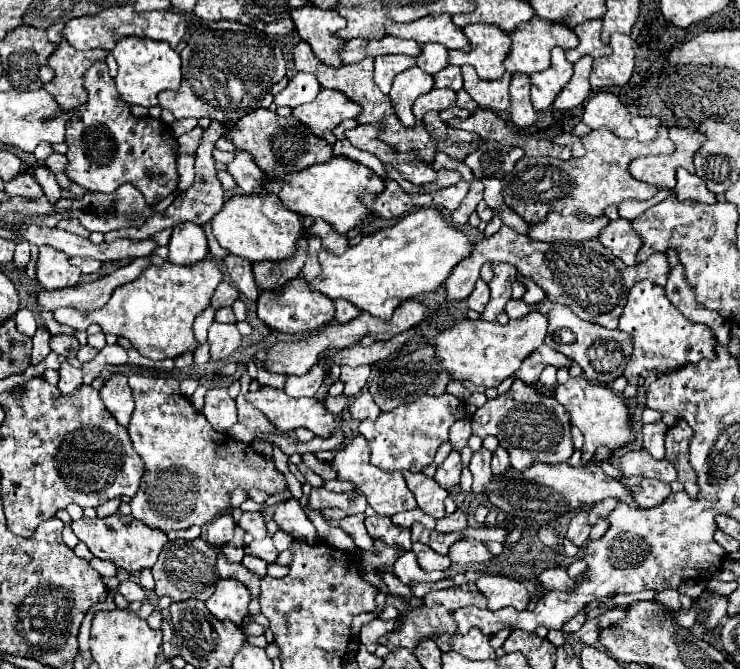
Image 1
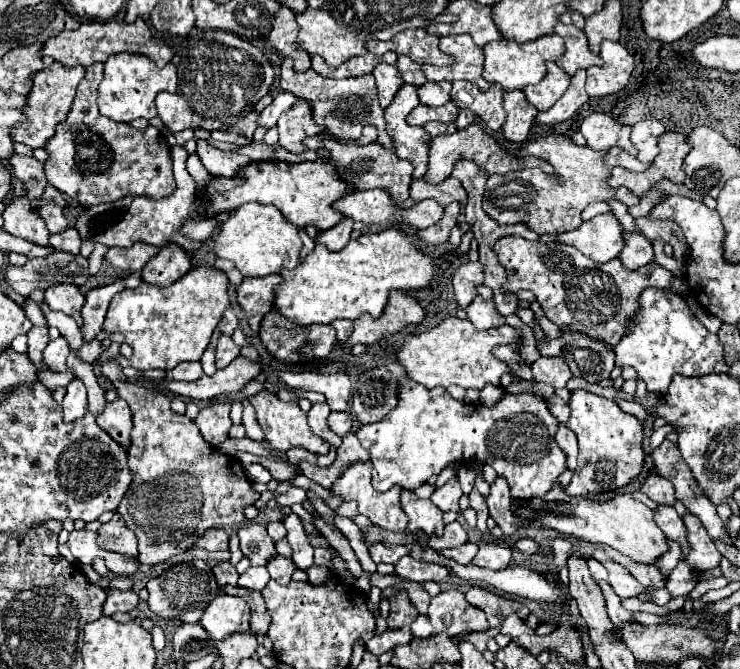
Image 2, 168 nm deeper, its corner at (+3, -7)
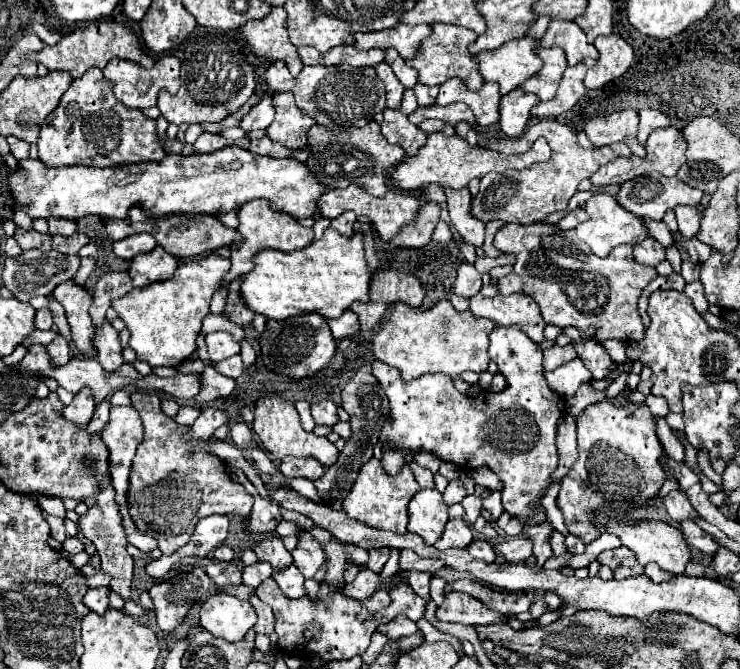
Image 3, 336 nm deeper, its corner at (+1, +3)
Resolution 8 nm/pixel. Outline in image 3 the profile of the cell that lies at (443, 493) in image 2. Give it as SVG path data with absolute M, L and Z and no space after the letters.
M460 480L448 482L448 488L446 488L446 492L444 492L444 500L446 500L448 506L462 502L464 496L466 496L466 490L464 490L464 484L462 484Z

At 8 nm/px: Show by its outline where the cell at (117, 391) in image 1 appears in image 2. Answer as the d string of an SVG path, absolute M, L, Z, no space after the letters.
M116 398L114 402L106 402L102 412L96 416L96 422L102 430L106 430L124 448L130 446L132 414L130 414L128 404L122 398Z

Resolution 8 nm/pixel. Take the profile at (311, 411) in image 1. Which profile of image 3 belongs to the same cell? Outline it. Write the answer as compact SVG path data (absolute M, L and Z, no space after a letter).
M264 398L264 400L260 400L256 404L256 408L254 408L254 422L250 426L252 426L252 432L258 436L260 444L264 446L264 450L270 452L274 460L282 460L286 456L294 456L294 458L312 456L324 468L328 468L338 458L338 450L336 450L336 446L328 438L320 438L320 436L308 434L300 426L298 412L296 412L292 402L286 402L286 400L280 400L280 398Z

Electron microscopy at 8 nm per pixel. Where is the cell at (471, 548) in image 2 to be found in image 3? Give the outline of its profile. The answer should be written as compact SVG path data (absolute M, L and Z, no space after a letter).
M474 540L474 542L468 546L468 552L470 552L472 558L484 560L484 562L494 562L494 558L496 558L494 548L492 548L486 540Z

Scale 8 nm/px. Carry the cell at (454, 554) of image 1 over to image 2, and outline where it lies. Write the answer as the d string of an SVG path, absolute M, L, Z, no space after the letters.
M482 544L478 548L478 554L474 556L472 564L482 566L482 568L490 568L490 570L502 570L508 568L512 560L510 548L502 546L502 544Z

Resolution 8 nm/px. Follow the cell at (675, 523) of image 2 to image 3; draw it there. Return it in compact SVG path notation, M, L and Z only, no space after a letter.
M694 520L682 522L682 534L684 534L684 540L686 540L692 548L696 548L698 552L706 554L708 558L714 558L714 556L716 556L720 544L716 542L716 538L714 538L712 534L704 532Z

